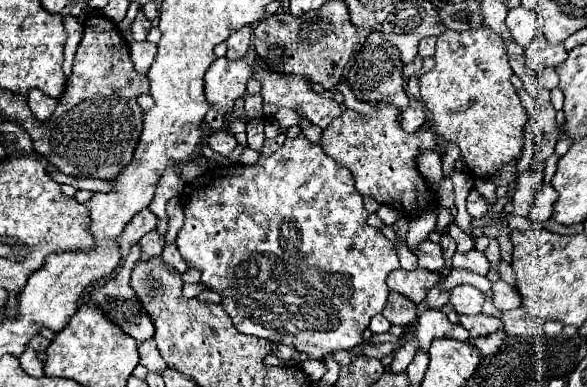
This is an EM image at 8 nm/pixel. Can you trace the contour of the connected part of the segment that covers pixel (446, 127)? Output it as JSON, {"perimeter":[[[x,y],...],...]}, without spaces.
{"perimeter":[[[488,26],[480,30],[454,32],[446,30],[438,36],[434,52],[434,68],[418,78],[420,98],[432,116],[432,126],[442,142],[456,142],[466,160],[466,168],[476,178],[490,178],[504,164],[516,160],[524,146],[524,124],[528,122],[521,100],[510,82],[512,68],[502,38]]]}

